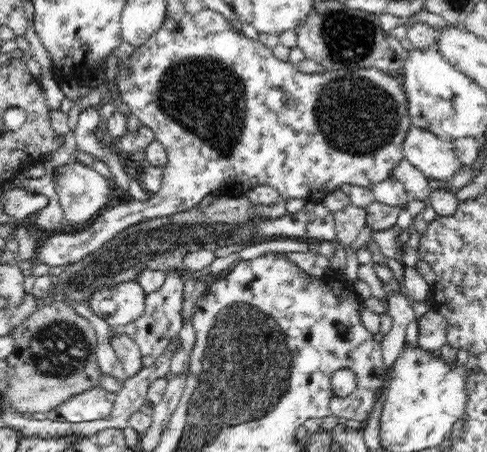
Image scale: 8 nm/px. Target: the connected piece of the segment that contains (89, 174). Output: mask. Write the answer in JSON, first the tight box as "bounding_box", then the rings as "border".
{"bounding_box":[54,162,117,226],"border":[[[70,162],[56,169],[54,174],[56,183],[55,191],[58,194],[59,204],[63,208],[63,216],[70,226],[82,226],[90,223],[94,216],[104,207],[114,204],[117,190],[111,181],[104,179],[94,169],[90,169],[82,163]]]}

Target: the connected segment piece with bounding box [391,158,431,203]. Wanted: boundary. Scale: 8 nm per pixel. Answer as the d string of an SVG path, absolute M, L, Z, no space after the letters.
M404 158L398 162L398 166L391 172L391 178L405 186L406 196L427 203L431 191L430 179L408 159Z

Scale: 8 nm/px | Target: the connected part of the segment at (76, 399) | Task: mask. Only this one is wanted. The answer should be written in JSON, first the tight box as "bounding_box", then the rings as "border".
{"bounding_box":[46,387,115,422],"border":[[[97,387],[70,397],[66,402],[46,413],[46,416],[62,422],[102,420],[112,412],[115,398],[113,392]]]}

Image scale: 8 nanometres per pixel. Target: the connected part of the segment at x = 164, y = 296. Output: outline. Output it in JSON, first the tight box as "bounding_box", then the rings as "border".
{"bounding_box":[119,272,184,369],"border":[[[168,272],[169,276],[164,284],[158,290],[146,293],[146,296],[144,296],[144,312],[142,312],[142,315],[130,324],[119,328],[139,346],[142,369],[152,366],[162,356],[164,350],[178,338],[183,326],[180,313],[183,306],[182,291],[184,282],[180,281],[178,275],[174,272]]]}

